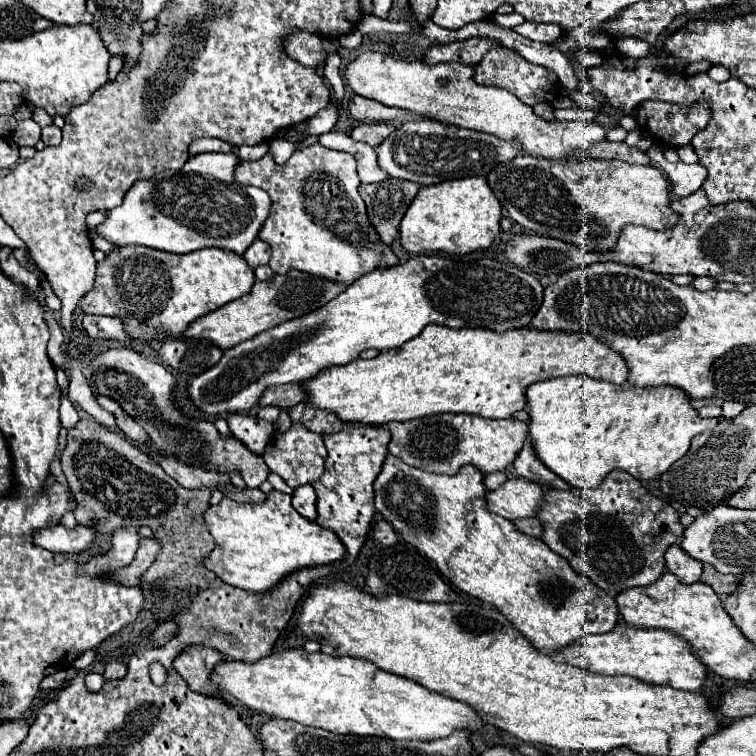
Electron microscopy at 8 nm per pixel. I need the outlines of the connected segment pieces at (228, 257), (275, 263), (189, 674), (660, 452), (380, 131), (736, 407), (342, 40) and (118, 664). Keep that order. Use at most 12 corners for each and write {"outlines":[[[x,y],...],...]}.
{"outlines":[[[113,247],[81,309],[155,345],[247,295],[231,251]],[[349,153],[239,163],[271,197],[273,273],[351,285],[397,265]],[[191,645],[173,669],[203,695],[219,693],[209,675],[223,659],[217,649]],[[673,385],[527,389],[537,457],[569,485],[663,475],[699,417]],[[361,123],[353,129],[355,141],[377,147],[395,129],[385,123]],[[726,401],[722,416],[732,419],[748,406],[745,402]],[[355,28],[342,35],[338,41],[348,50],[357,49],[363,35]],[[111,659],[103,667],[105,679],[123,679],[127,665]]]}

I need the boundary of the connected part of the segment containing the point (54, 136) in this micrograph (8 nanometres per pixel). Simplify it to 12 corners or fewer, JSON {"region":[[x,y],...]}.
{"region":[[57,125],[41,131],[45,145],[59,145],[61,129]]}

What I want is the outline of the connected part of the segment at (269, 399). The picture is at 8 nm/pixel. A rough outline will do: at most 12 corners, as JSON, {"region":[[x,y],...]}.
{"region":[[301,383],[271,387],[259,405],[295,407],[307,393]]}

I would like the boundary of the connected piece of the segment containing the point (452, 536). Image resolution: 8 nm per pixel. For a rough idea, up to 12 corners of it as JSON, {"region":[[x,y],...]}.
{"region":[[389,455],[375,507],[535,649],[611,631],[615,599],[485,507],[483,473]]}

